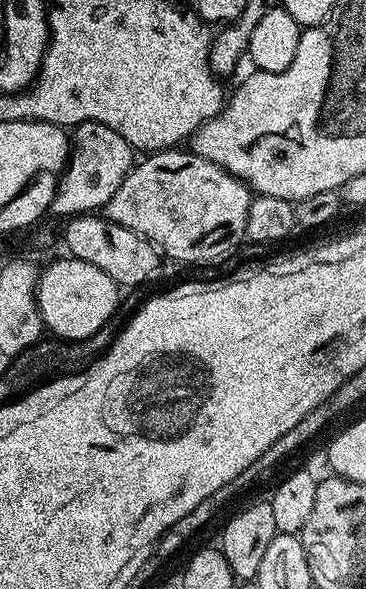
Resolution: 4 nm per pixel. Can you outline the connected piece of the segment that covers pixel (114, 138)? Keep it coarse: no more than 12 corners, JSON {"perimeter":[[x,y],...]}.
{"perimeter":[[106,124],[74,126],[50,214],[102,210],[135,164]]}

